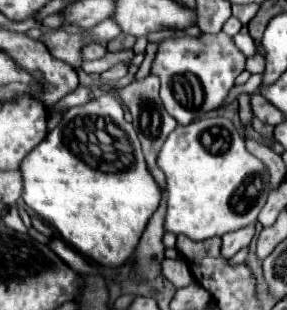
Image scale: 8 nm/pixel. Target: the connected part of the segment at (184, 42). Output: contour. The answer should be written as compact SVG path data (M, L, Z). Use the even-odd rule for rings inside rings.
M225 32L201 34L199 38L179 36L159 44L151 64L151 74L161 78L161 100L169 114L179 124L189 124L197 120L201 112L215 110L223 104L235 78L245 70L245 60L245 54L237 50L233 38Z

